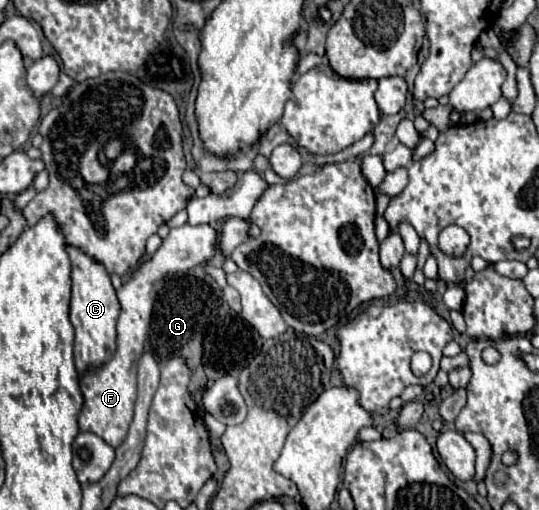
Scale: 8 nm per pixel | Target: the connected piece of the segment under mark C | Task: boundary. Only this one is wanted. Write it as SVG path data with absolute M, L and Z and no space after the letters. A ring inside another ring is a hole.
M66 245L70 263L72 263L72 301L70 301L70 323L76 331L74 343L74 359L78 373L84 373L90 365L102 365L112 357L116 349L116 319L120 313L120 303L116 299L116 291L111 283L110 275L104 265L92 261L88 253L76 249L74 245Z

